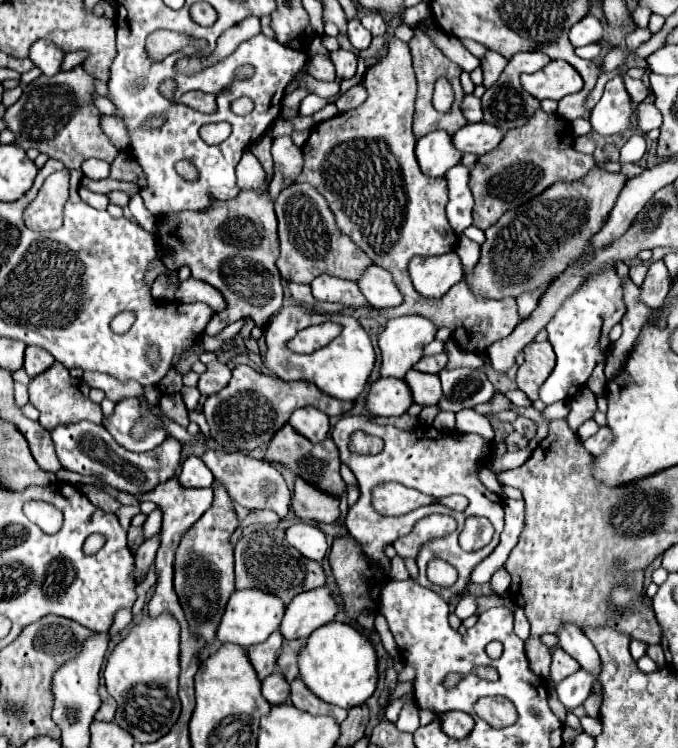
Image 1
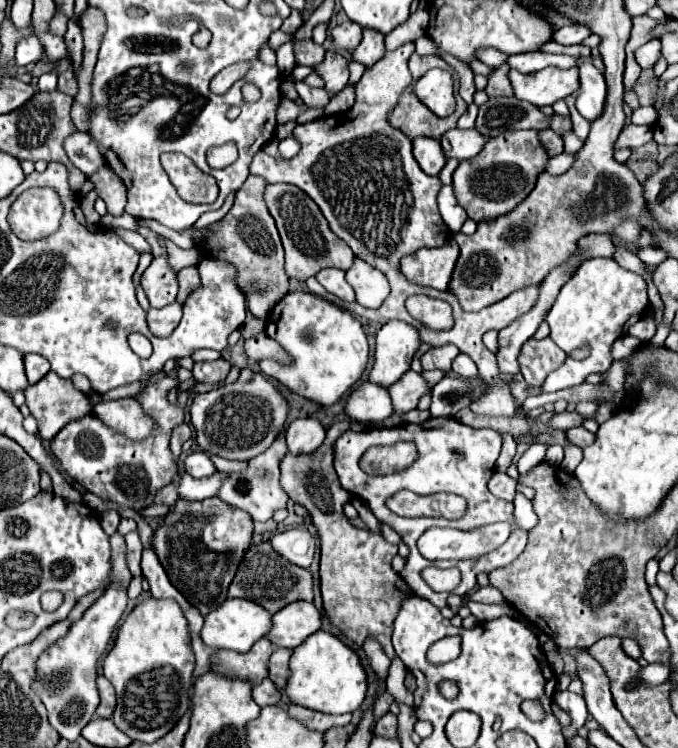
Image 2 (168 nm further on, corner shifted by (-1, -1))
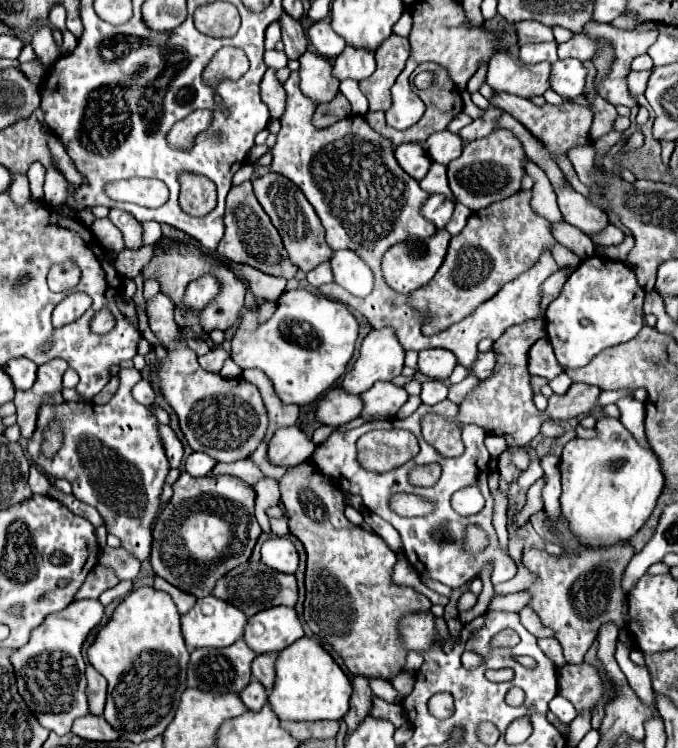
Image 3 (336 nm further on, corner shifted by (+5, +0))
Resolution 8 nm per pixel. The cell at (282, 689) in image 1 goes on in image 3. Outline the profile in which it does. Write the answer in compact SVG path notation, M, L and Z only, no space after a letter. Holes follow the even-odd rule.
M252 680L242 692L240 692L240 700L244 702L244 706L252 712L258 712L266 702L268 702L268 696L266 696L266 690L264 686L256 684L256 680Z

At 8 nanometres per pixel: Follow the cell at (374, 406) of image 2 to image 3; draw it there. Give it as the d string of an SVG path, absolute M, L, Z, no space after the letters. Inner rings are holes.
M340 386L330 388L316 404L316 420L326 426L342 426L360 416L360 398L346 394Z

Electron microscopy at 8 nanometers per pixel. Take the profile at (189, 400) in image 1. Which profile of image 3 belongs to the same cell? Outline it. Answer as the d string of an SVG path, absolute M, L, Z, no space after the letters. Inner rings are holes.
M122 368L120 388L104 406L94 402L44 404L38 410L36 430L28 440L26 452L52 480L68 480L72 484L72 494L102 514L108 534L120 538L122 548L134 558L146 560L150 556L152 524L162 504L162 486L170 472L170 464L160 444L156 418L148 406L142 406L130 394L136 382L140 382L140 372L136 368ZM52 418L58 418L64 426L64 446L54 460L48 460L40 452L40 440Z

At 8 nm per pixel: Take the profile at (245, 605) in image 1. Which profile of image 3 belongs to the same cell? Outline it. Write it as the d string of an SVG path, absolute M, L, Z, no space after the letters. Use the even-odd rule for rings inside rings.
M206 596L198 600L190 612L182 614L182 636L190 648L226 648L242 638L246 622L248 618L236 606L214 596Z

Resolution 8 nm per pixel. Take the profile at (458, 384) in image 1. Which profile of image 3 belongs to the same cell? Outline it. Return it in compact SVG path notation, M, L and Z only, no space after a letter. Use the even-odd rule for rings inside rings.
M426 380L422 384L422 392L420 392L420 398L424 404L438 404L440 400L444 400L448 394L448 386L444 382L438 382L438 380Z

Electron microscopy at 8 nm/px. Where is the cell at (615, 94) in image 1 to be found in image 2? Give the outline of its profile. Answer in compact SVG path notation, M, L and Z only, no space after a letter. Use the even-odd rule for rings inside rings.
M580 63L580 97L576 109L588 121L596 121L604 113L606 105L606 81L604 75L592 63Z

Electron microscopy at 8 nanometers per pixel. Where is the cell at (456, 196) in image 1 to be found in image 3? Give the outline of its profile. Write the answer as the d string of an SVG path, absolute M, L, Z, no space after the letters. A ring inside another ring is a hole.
M430 196L422 208L420 208L420 214L430 220L436 228L444 228L448 224L448 220L452 218L452 212L454 212L454 204L446 198L446 196Z

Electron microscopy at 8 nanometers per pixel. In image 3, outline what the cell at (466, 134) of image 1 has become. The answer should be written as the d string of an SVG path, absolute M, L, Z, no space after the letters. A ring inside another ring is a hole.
M444 130L444 132L436 132L428 140L424 140L422 148L424 148L424 152L428 152L428 158L432 162L450 164L452 160L456 160L462 154L464 142L460 142L458 134Z

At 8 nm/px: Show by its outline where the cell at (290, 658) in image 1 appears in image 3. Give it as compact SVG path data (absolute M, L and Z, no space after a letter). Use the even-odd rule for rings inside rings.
M278 652L260 654L252 662L252 676L270 692L274 686L274 664L276 664Z

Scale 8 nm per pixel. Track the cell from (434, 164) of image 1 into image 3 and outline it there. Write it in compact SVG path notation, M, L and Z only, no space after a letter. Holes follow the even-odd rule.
M400 144L400 146L396 146L394 156L396 156L398 164L402 166L402 170L406 174L410 174L414 180L422 180L432 164L428 160L428 156L424 156L420 144Z

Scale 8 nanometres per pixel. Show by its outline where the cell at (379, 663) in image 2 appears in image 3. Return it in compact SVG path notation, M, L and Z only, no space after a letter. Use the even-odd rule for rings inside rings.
M354 676L352 678L352 698L350 698L350 710L344 714L344 722L348 724L348 732L352 732L352 728L356 724L360 724L360 720L364 716L370 714L372 708L372 690L368 686L368 678L366 676Z

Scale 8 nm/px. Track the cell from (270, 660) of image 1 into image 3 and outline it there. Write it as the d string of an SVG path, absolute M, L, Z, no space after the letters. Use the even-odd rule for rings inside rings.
M236 640L236 644L228 648L198 648L190 654L186 684L188 688L198 688L212 694L226 694L226 692L238 694L250 682L250 662L254 658L256 654L244 644L244 640Z

